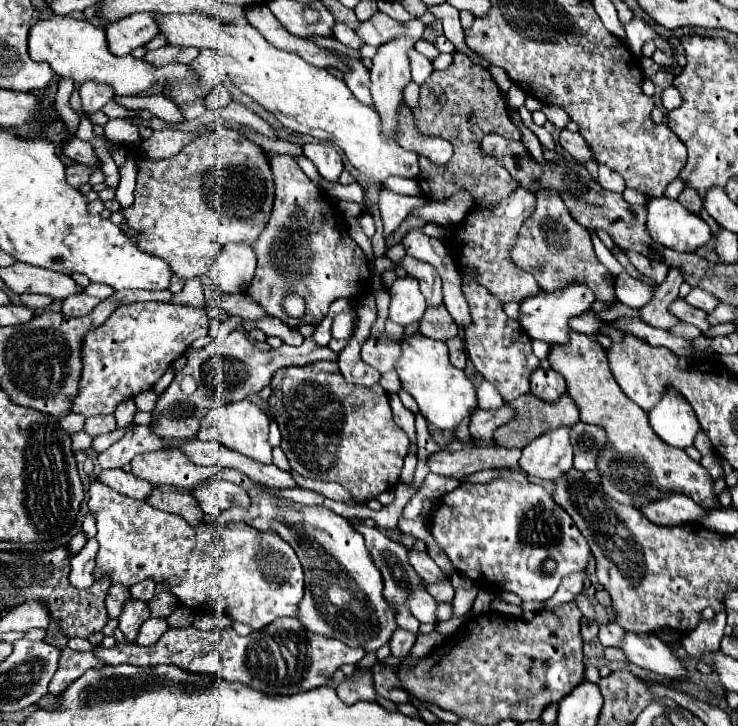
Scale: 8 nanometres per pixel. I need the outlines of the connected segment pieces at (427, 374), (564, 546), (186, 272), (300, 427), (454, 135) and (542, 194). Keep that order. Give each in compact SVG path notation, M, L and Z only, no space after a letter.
M414 334L408 340L402 340L402 356L396 362L396 372L406 390L420 408L420 414L438 430L456 430L462 420L470 418L478 408L478 396L472 380L464 370L456 368L450 362L448 346L444 342Z
M502 468L500 478L488 484L460 484L448 492L430 518L430 532L460 574L476 584L492 584L498 590L514 592L524 602L548 600L562 578L572 572L584 572L590 558L590 546L566 510L552 500L544 486L530 482L524 472L508 468Z
M220 126L214 132L194 138L178 156L164 160L150 160L146 156L136 158L138 178L134 204L120 208L126 226L138 234L128 238L136 242L140 250L166 260L178 278L188 280L208 274L222 246L228 242L254 242L270 218L274 202L274 176L270 162L256 144L250 144L248 140L242 142L242 138L244 136L238 132Z
M312 362L302 368L290 366L278 370L278 374L270 382L270 414L278 420L282 432L282 450L298 474L312 480L336 482L346 488L352 498L360 504L376 498L386 490L394 490L404 458L408 454L410 440L406 432L392 420L392 410L388 404L388 394L382 386L354 386L344 380L336 362Z
M454 52L452 66L446 70L434 70L420 86L420 100L412 114L416 130L420 134L444 138L454 146L454 156L444 166L436 166L434 162L428 162L428 158L420 156L422 174L418 178L418 184L426 198L444 200L460 188L468 188L474 196L474 208L480 208L484 204L494 206L518 188L518 182L508 174L502 162L482 152L480 146L486 134L500 134L504 138L516 140L520 138L520 130L512 124L508 116L504 96L484 66L474 64L462 52Z
M538 190L536 200L538 200L536 210L520 228L518 242L512 248L512 260L522 270L530 272L546 292L554 292L558 288L564 288L568 282L576 280L592 286L598 300L614 304L616 302L614 288L606 280L608 270L594 256L590 232L572 220L568 208L564 206L556 190Z

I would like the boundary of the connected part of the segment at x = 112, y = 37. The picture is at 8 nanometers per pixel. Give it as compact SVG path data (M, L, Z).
M156 12L152 14L130 14L120 22L114 22L106 28L106 38L114 54L130 54L134 48L150 42L158 34Z

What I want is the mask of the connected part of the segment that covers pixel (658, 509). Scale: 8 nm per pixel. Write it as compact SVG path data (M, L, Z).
M670 494L668 498L648 502L640 508L640 512L654 524L662 526L680 526L686 522L700 522L706 514L704 508L700 508L690 498L684 498L682 494Z

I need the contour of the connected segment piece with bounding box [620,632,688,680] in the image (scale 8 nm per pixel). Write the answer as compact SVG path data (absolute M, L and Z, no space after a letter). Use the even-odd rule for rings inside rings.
M624 632L620 650L626 654L628 662L656 672L660 676L672 678L672 680L686 680L688 672L682 668L680 660L672 654L670 646L658 640L656 634L628 634Z

